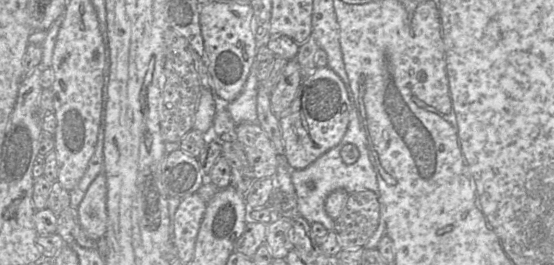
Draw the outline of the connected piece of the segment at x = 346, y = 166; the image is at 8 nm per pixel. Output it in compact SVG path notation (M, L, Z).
M354 98L350 124L340 143L316 159L307 168L291 170L291 181L298 198L299 215L309 223L322 224L328 231L333 231L335 220L325 210L325 201L331 192L343 189L349 194L372 191L378 195L376 172L370 159L367 138L357 116L357 108L354 106Z

